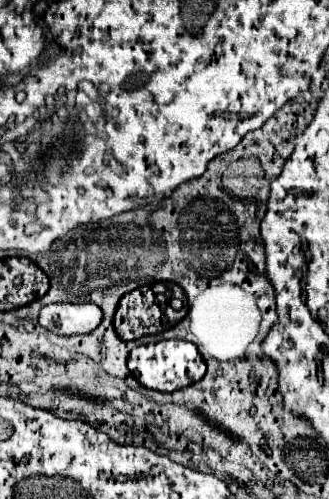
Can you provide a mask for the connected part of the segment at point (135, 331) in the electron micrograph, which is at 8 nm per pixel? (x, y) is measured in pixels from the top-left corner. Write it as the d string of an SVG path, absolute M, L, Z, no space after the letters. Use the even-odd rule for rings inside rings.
M156 283L156 285L144 285L144 289L134 289L132 293L124 295L118 303L116 315L114 315L114 329L122 341L134 341L144 335L156 335L162 331L168 331L170 327L178 325L188 315L188 299L182 291L182 287L174 283ZM162 287L172 289L172 297L166 297L162 293Z

